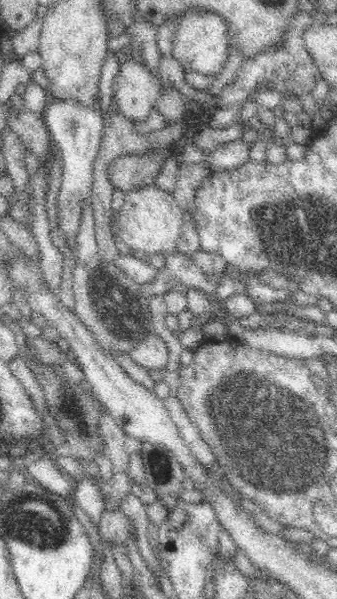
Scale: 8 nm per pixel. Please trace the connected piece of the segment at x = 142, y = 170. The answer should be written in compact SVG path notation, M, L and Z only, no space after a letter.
M151 151L147 155L125 155L114 159L108 167L114 189L126 193L136 187L153 184L163 164L157 154Z

